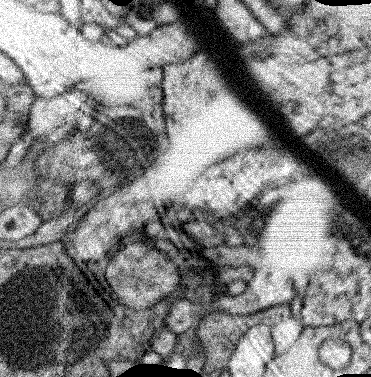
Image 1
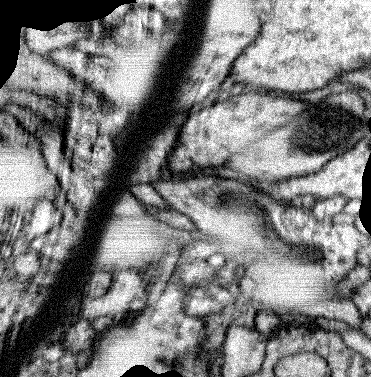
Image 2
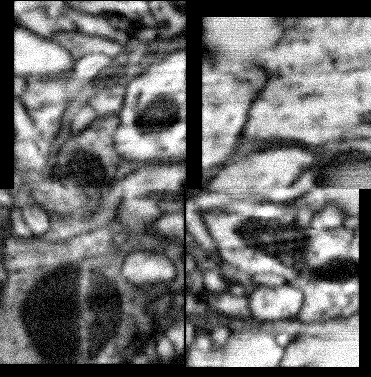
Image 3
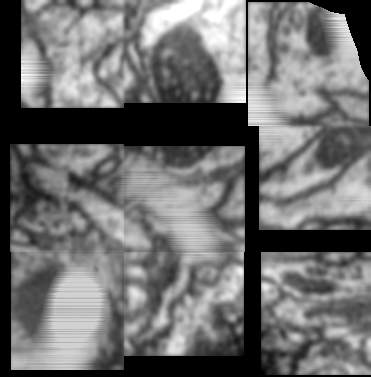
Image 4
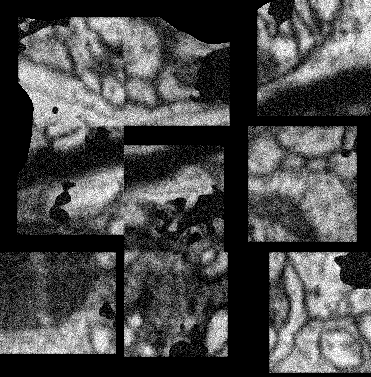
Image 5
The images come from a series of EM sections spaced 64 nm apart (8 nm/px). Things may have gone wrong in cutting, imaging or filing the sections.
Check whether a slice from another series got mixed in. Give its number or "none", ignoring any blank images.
none

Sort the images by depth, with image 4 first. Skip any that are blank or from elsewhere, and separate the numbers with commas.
4, 2, 3, 1, 5

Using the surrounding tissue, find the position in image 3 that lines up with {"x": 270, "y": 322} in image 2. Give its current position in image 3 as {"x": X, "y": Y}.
{"x": 287, "y": 334}

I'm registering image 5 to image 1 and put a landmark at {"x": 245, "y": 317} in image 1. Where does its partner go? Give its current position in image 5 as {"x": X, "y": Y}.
{"x": 211, "y": 288}

